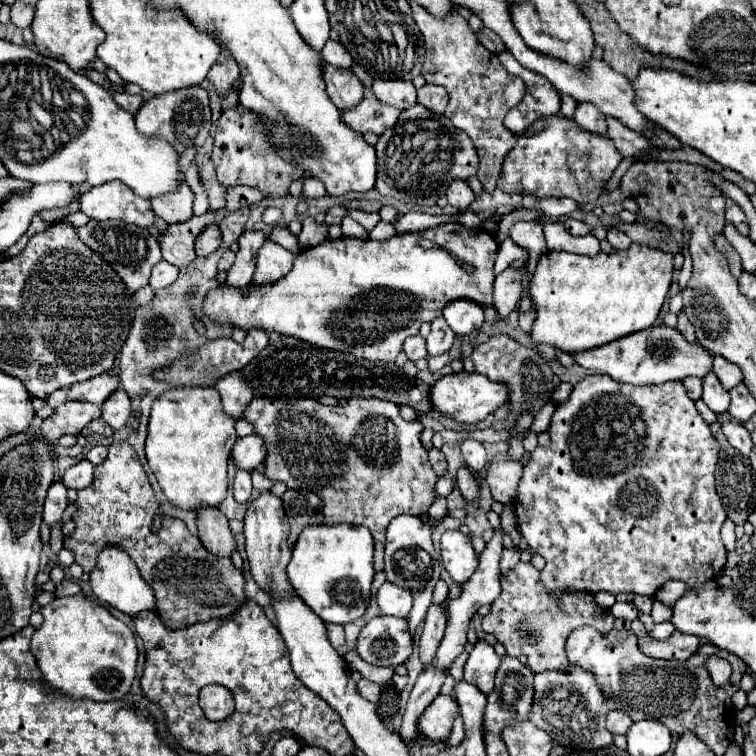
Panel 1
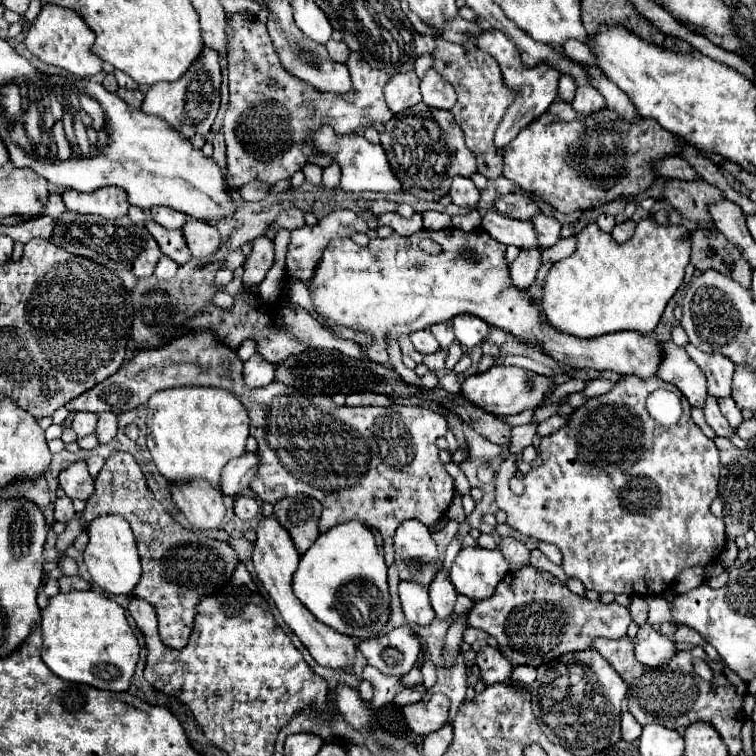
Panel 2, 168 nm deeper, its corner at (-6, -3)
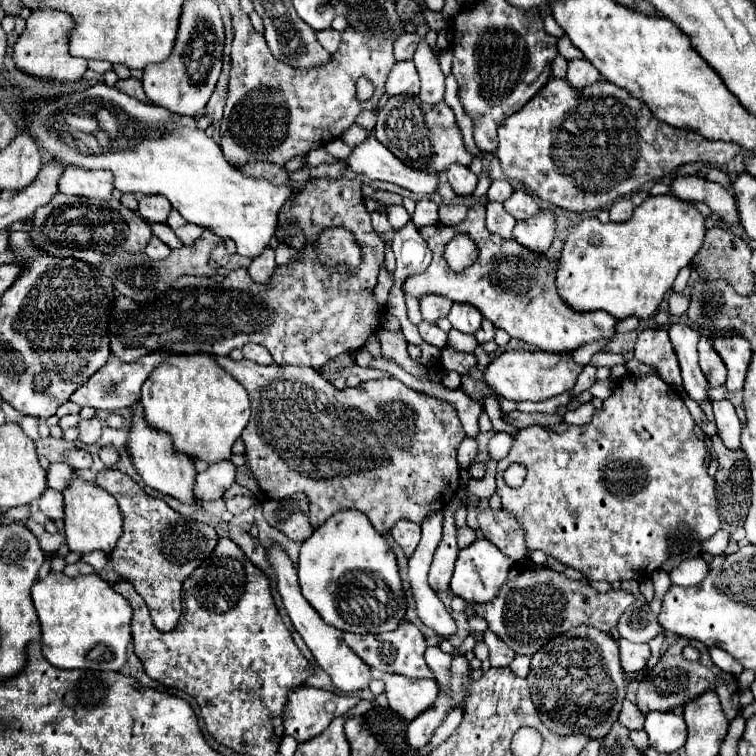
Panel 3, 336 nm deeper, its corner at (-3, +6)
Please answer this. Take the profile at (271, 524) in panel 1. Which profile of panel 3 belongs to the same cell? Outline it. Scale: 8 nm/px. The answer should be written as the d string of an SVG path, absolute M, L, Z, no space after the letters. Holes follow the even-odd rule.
M273 542L269 548L267 548L267 560L277 576L277 590L283 598L283 606L295 626L295 630L301 634L301 638L305 640L307 648L311 650L311 654L315 656L317 664L331 676L335 688L343 690L343 692L353 692L353 690L363 690L369 686L369 680L371 680L371 670L369 666L349 648L345 646L345 640L343 640L343 632L341 630L335 630L333 626L327 626L319 614L315 614L315 610L311 610L311 604L303 598L301 590L299 590L299 584L297 584L297 568L293 564L293 560L289 558L289 554L277 544Z

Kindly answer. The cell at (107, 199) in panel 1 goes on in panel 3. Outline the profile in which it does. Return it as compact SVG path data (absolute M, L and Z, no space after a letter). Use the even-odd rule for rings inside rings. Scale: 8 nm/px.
M65 168L59 178L61 194L93 194L109 200L113 194L113 174L107 170L79 170Z

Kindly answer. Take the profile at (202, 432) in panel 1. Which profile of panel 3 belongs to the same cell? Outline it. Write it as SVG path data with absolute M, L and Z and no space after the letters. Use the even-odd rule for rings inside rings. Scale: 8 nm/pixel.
M207 354L171 356L163 362L143 384L141 404L153 430L167 432L175 450L207 464L231 456L231 446L241 438L251 414L245 388Z

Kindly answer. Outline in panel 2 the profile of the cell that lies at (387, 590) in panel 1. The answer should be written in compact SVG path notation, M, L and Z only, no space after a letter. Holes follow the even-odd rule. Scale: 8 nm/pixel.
M404 579L400 581L398 591L400 591L400 601L402 601L402 611L410 623L426 627L436 619L426 587Z

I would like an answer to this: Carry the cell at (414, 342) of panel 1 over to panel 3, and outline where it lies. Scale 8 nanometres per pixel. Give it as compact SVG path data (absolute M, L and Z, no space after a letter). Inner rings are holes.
M421 322L417 328L419 328L419 334L421 334L421 338L423 338L425 342L429 342L429 344L433 344L433 346L437 346L437 348L445 348L445 344L447 344L447 334L445 334L439 326L431 326L431 324L427 324L427 322Z

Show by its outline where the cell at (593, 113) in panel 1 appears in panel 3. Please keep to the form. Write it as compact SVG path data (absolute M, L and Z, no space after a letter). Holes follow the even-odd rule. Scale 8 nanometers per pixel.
M585 58L583 60L571 60L569 62L569 70L567 70L567 82L575 88L575 90L581 90L581 88L587 88L595 82L601 80L601 74L599 70L587 62Z

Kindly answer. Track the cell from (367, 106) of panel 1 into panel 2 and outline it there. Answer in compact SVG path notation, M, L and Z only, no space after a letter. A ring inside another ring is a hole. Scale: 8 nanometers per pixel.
M250 11L226 15L226 35L230 47L230 105L224 121L224 135L228 155L226 183L230 189L240 189L254 179L268 185L274 185L280 179L290 179L308 163L310 155L318 155L312 139L316 127L330 125L336 135L346 135L356 131L360 125L384 125L394 115L382 93L390 75L372 69L356 51L352 51L346 61L352 77L352 89L346 95L330 95L310 87L282 69L266 25Z

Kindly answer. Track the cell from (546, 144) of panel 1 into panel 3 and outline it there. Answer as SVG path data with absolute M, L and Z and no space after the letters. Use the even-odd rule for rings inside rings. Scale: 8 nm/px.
M553 78L527 106L523 106L523 110L511 114L511 118L499 126L499 146L495 156L509 180L523 184L543 202L573 212L591 212L613 204L617 198L635 192L647 182L671 174L681 164L705 162L723 166L739 152L739 144L713 142L691 130L673 128L657 120L643 102L611 82L597 82L595 86L573 90L567 80Z

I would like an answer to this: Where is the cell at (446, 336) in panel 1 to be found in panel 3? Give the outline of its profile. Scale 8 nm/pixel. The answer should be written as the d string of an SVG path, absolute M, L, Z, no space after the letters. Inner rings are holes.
M429 294L427 298L419 300L419 304L421 304L423 320L429 322L429 324L437 324L437 320L447 318L449 310L453 306L451 300L447 300L447 298L435 298L435 294Z

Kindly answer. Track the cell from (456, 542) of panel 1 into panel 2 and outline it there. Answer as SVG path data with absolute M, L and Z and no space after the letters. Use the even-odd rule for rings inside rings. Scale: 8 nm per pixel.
M466 547L458 553L450 569L450 579L460 595L470 597L472 601L482 601L494 593L494 587L506 573L508 563L498 549Z

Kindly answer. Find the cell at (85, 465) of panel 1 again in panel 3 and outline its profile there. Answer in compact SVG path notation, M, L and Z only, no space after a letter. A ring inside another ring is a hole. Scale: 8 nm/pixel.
M65 462L49 464L49 470L47 470L47 486L53 488L53 490L65 490L71 484L73 474L75 474L75 470L69 464L65 464Z

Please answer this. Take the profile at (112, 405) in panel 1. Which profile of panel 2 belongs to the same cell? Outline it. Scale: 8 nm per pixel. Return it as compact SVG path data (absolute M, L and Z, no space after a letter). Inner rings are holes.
M114 413L98 415L98 425L96 425L94 433L96 433L100 445L110 443L118 433L118 415L114 415Z

